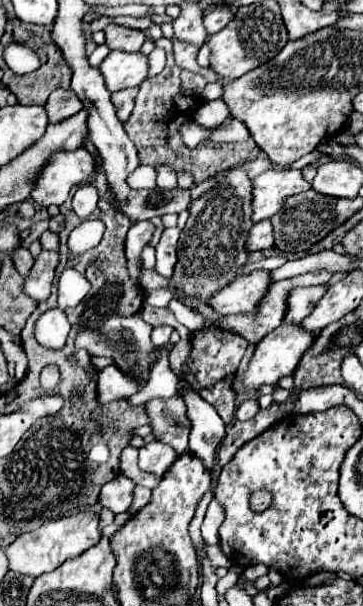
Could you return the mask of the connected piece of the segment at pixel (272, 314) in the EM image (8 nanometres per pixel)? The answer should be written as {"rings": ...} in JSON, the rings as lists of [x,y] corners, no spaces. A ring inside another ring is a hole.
{"rings":[[[318,270],[318,272],[308,272],[302,276],[294,276],[288,280],[280,280],[270,286],[268,294],[264,296],[264,302],[260,302],[260,310],[254,316],[228,316],[224,322],[216,322],[220,328],[236,332],[244,336],[250,344],[260,342],[268,332],[272,332],[276,326],[284,322],[284,316],[288,312],[288,296],[294,288],[302,286],[316,286],[328,282],[330,272]]]}

